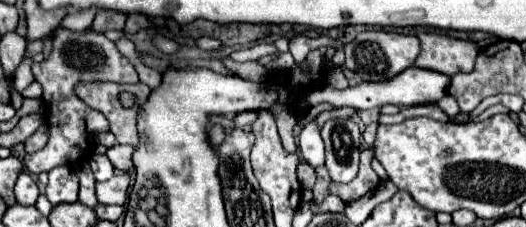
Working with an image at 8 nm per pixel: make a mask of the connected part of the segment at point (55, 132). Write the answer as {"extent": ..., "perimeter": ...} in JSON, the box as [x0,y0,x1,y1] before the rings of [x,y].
{"extent":[25,28,139,174],"perimeter":[[[55,28],[51,38],[53,38],[51,56],[43,62],[33,64],[33,76],[43,86],[47,122],[51,126],[47,146],[35,154],[25,156],[25,166],[33,174],[49,172],[53,166],[59,164],[77,164],[85,160],[93,148],[95,132],[109,130],[107,118],[99,110],[87,106],[75,96],[73,88],[77,82],[95,82],[95,80],[119,82],[119,84],[139,82],[135,68],[117,50],[117,46],[111,40],[107,40],[103,34],[89,34],[89,30],[71,32],[65,28]]]}

